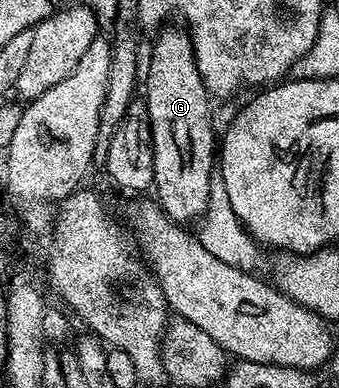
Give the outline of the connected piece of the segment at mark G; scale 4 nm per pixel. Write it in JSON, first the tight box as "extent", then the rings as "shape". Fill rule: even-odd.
{"extent":[144,28,216,224],"shape":[[[162,28],[157,31],[158,39],[154,42],[154,47],[150,50],[150,67],[145,67],[144,70],[144,90],[146,86],[146,95],[144,95],[144,101],[148,108],[148,114],[150,116],[150,131],[152,132],[152,144],[154,145],[154,184],[152,187],[153,193],[156,195],[156,201],[162,210],[168,215],[173,222],[179,224],[187,224],[193,220],[201,219],[202,215],[206,212],[206,205],[208,204],[208,196],[210,195],[210,183],[212,181],[212,175],[216,170],[216,134],[214,138],[214,114],[210,111],[210,102],[212,103],[212,95],[209,90],[206,89],[204,80],[200,76],[200,68],[198,67],[198,61],[194,55],[194,45],[190,39],[189,33],[185,29],[179,28],[179,30],[166,30]]]}

